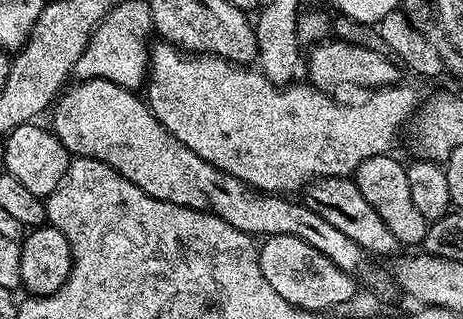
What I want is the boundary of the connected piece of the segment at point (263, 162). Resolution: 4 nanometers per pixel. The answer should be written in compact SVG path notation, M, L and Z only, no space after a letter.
M167 41L157 42L157 47L153 46L150 51L148 60L146 90L146 102L152 108L152 116L154 116L165 129L178 141L182 141L182 145L186 145L186 149L190 149L194 153L198 153L198 157L202 157L202 161L206 161L210 165L214 165L218 169L222 169L228 175L233 175L241 179L243 183L247 183L249 187L265 193L292 193L288 191L303 192L308 184L314 179L325 179L326 177L352 177L355 176L356 170L364 161L370 161L372 157L389 154L393 150L392 146L396 143L396 138L400 135L400 130L404 127L404 122L411 120L418 110L418 102L416 103L416 91L412 87L404 87L405 85L393 85L391 87L377 87L371 92L369 99L364 99L361 103L352 103L347 107L344 103L335 103L328 96L327 90L321 89L315 85L307 85L308 87L296 87L297 85L289 85L280 87L276 83L270 82L259 69L253 69L248 65L232 63L229 59L223 59L220 55L209 55L207 53L189 53L181 51L175 47L173 43Z

